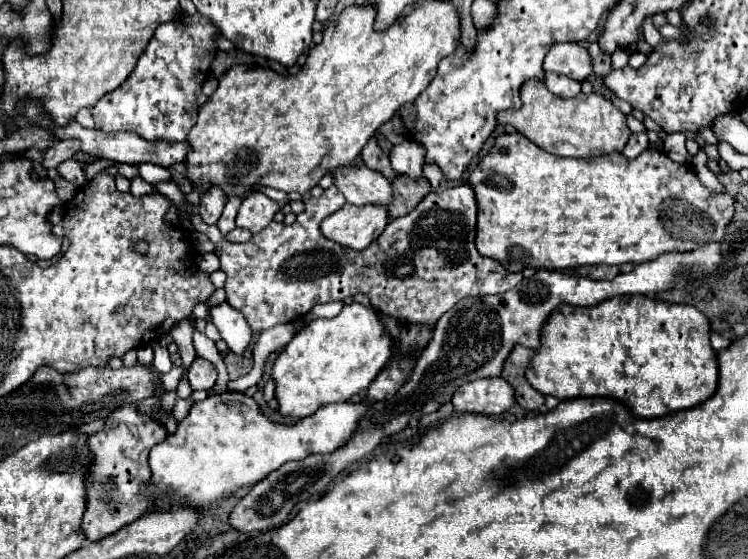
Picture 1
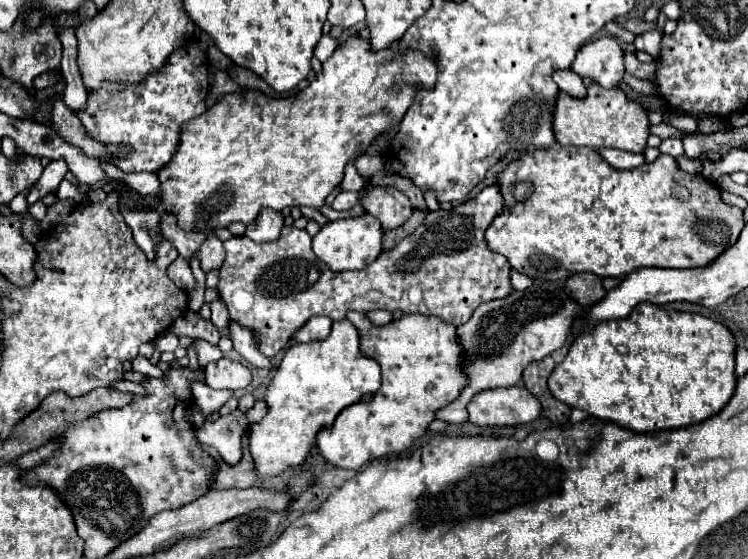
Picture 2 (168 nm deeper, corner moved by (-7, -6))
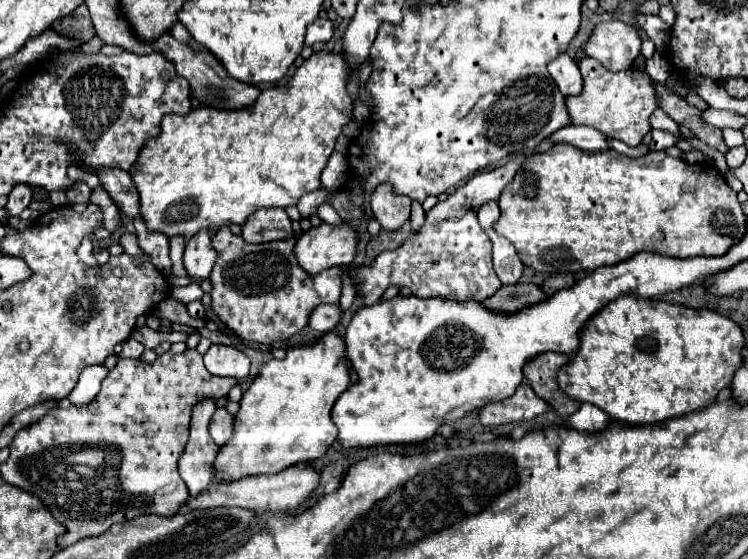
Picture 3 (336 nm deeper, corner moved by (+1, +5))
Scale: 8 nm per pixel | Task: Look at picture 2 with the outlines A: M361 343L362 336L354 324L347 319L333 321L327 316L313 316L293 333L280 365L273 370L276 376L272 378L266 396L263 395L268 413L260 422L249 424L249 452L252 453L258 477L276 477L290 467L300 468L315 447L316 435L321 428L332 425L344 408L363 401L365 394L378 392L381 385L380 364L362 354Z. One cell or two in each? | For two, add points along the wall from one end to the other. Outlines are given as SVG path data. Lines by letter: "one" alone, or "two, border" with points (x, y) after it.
A: two, border (333, 321), (326, 337), (306, 342), (290, 343)

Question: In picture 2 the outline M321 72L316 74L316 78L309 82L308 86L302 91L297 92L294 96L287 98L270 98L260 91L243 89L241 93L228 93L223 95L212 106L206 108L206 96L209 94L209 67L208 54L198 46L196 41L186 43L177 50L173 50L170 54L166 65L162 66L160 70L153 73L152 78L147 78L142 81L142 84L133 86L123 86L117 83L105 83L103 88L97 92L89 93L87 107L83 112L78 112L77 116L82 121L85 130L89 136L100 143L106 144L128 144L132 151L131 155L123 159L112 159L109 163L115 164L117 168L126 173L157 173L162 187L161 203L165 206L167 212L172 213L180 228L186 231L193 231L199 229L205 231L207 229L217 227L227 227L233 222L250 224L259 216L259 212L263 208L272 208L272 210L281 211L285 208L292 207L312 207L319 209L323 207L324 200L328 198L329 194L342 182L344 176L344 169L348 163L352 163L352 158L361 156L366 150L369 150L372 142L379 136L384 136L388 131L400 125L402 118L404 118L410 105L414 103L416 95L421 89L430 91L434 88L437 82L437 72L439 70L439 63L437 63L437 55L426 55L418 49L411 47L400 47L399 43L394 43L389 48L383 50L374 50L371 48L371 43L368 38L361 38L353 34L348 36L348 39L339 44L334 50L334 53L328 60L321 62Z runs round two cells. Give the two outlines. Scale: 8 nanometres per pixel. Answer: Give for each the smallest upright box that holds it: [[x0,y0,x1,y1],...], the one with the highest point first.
[[157,34,439,231],[77,41,209,173]]

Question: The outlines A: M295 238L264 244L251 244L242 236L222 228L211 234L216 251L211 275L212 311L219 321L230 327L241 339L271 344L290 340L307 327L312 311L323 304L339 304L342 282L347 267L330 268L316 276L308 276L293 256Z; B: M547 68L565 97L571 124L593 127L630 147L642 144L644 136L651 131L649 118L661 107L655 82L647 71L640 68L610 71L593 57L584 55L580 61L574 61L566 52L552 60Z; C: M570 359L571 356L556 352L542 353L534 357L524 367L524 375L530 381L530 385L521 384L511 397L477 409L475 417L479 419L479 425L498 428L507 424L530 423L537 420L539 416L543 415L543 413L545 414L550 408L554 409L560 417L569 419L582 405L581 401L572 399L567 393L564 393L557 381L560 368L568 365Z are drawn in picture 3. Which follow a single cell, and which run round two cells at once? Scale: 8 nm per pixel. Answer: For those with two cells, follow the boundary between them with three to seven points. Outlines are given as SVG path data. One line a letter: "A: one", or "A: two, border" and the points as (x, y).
A: one
B: two, border (578, 61), (576, 63), (582, 80), (581, 90), (577, 94), (565, 98)
C: two, border (530, 384), (531, 388), (550, 407)

